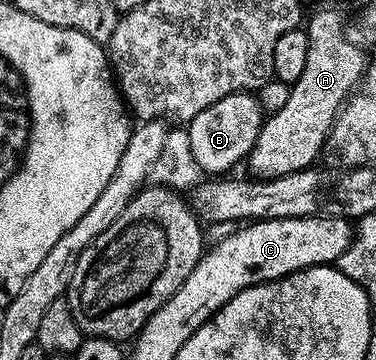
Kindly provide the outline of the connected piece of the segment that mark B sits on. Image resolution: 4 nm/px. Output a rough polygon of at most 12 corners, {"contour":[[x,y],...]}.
{"contour":[[240,89],[187,124],[202,172],[229,173],[253,150],[263,108]]}

